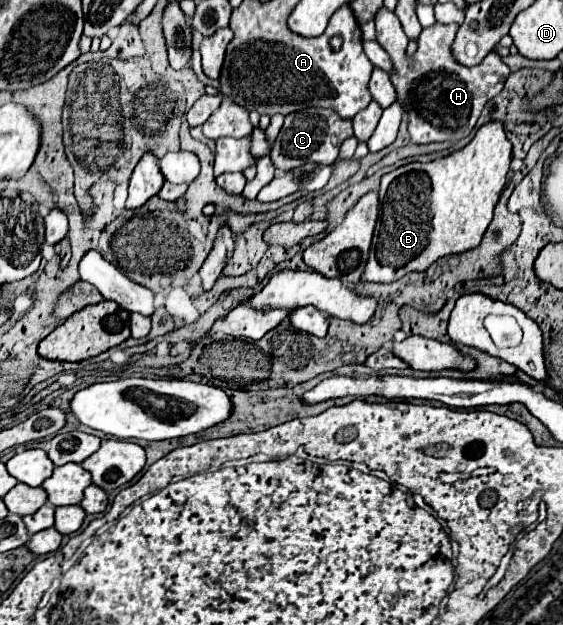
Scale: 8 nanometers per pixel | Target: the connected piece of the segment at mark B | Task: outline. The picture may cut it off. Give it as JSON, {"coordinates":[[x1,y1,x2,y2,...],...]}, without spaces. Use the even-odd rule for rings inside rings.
{"coordinates":[[503,122,483,124,473,140,449,156,431,162,409,162,381,178,381,228,375,256,365,266,363,280,395,282,409,272,427,270,437,258,479,246,513,160]]}

